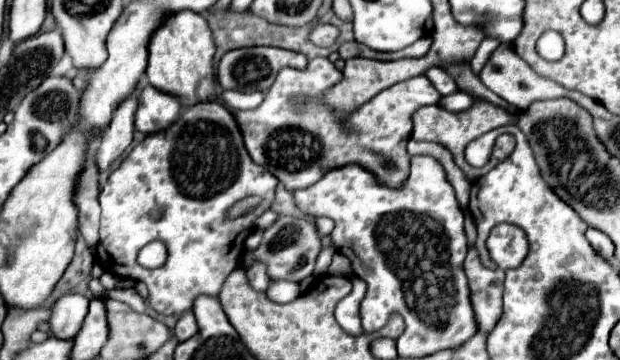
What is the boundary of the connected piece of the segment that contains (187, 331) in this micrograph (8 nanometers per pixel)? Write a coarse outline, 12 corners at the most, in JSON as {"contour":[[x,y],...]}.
{"contour":[[194,313],[178,319],[174,335],[178,341],[190,339],[196,331]]}

